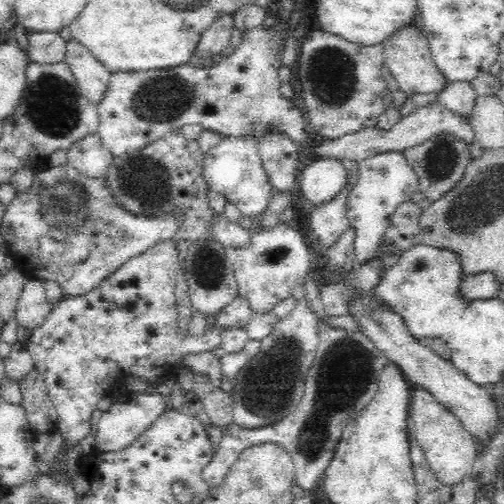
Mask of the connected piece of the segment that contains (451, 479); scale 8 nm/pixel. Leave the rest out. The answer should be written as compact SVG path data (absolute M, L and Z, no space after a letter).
M412 381L412 428L429 467L436 473L442 485L455 485L462 482L473 465L478 446L471 441L460 426L458 419L450 413L424 383Z

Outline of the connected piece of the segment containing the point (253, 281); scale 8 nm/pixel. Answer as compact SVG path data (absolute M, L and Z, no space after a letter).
M282 223L276 225L271 230L261 229L257 233L252 234L252 246L248 250L234 250L230 247L223 247L226 255L235 263L237 284L239 285L240 292L246 292L252 300L252 307L254 312L263 311L264 309L271 309L272 306L278 301L286 298L288 290L298 284L304 282L310 272L310 252L308 246L304 242L304 238L300 231L294 229L290 223Z

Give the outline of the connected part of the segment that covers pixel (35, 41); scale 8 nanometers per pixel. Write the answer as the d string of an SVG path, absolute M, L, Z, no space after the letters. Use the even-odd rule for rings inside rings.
M27 30L25 34L27 55L31 63L48 64L63 62L65 41L58 32Z

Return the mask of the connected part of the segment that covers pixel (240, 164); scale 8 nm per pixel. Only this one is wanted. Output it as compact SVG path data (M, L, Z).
M222 139L210 154L204 155L204 177L212 187L228 195L229 202L240 211L241 216L252 220L268 210L274 196L273 186L262 168L257 145L253 140Z

